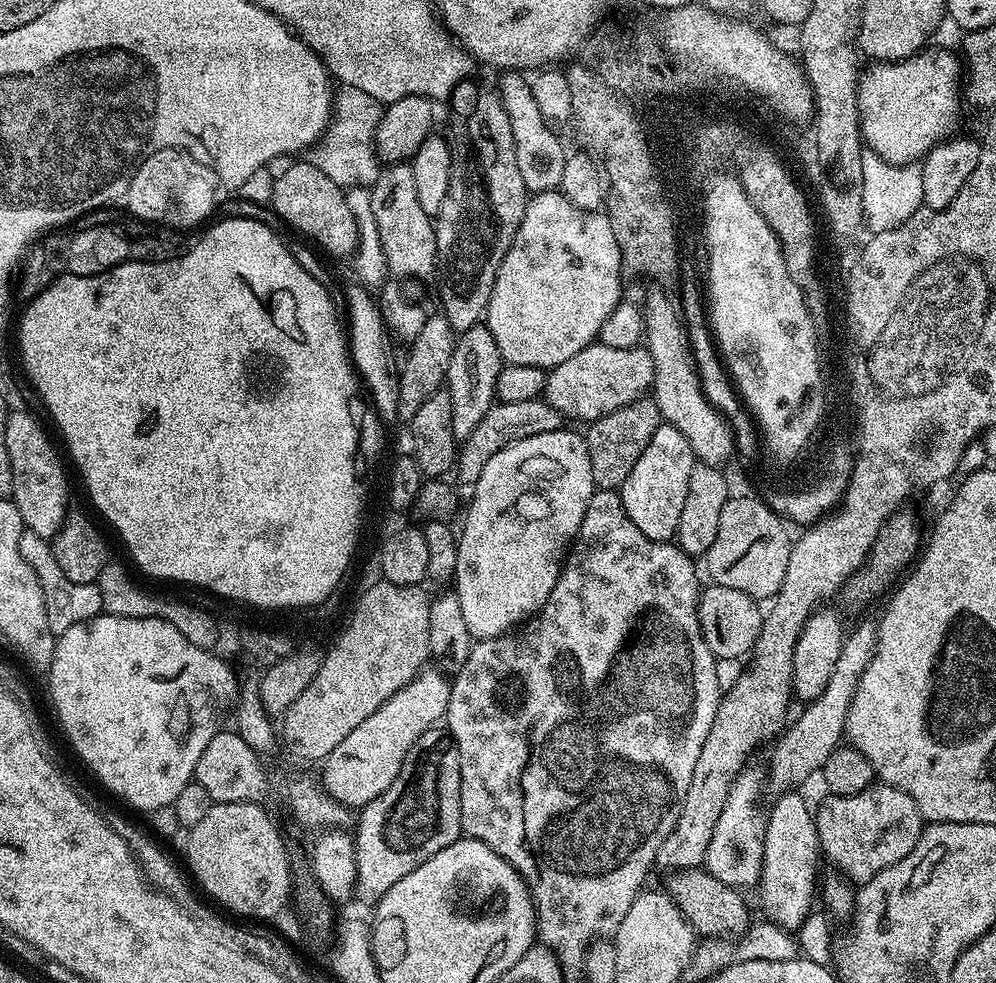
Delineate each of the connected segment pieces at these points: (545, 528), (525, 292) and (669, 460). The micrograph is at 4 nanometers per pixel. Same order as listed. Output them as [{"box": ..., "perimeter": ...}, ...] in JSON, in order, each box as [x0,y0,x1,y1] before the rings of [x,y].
[{"box":[454,431,598,640],"perimeter":[[[568,431],[534,434],[507,444],[502,450],[498,450],[498,454],[494,454],[490,458],[490,462],[486,462],[486,467],[482,469],[482,474],[476,479],[475,485],[471,489],[471,492],[473,491],[472,501],[468,504],[468,517],[464,520],[464,533],[462,531],[459,533],[456,546],[458,562],[454,577],[454,591],[462,602],[462,614],[466,617],[466,626],[476,640],[492,640],[495,636],[503,636],[509,630],[515,629],[521,622],[535,616],[544,607],[544,603],[550,598],[550,590],[554,590],[556,580],[560,577],[560,569],[566,559],[566,553],[580,532],[582,518],[586,514],[586,506],[590,506],[590,498],[598,489],[594,482],[594,474],[590,470],[587,439],[581,433],[579,436],[576,432]]]},{"box":[486,190,623,370],"perimeter":[[[559,190],[535,193],[529,199],[510,250],[506,250],[498,266],[486,313],[488,329],[494,334],[494,342],[498,342],[505,365],[551,370],[566,362],[566,358],[574,358],[578,350],[599,337],[604,322],[623,299],[622,274],[621,251],[603,211],[582,210]]]},{"box":[618,423,697,542],"perimeter":[[[665,423],[654,430],[654,438],[650,438],[646,450],[642,450],[642,458],[638,458],[634,470],[630,470],[630,478],[626,478],[618,490],[630,522],[634,522],[634,526],[638,526],[646,538],[668,542],[677,535],[692,468],[697,463],[690,442],[686,442],[682,430]]]}]

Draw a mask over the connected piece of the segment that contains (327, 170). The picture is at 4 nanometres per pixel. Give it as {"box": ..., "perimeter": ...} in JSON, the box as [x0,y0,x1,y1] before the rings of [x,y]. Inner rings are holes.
{"box":[314,86,382,188],"perimeter":[[[347,86],[335,89],[332,119],[328,121],[328,129],[315,145],[314,163],[339,188],[365,188],[378,178],[382,164],[376,154],[376,128],[380,125],[381,115],[380,101],[370,98],[366,90]]]}

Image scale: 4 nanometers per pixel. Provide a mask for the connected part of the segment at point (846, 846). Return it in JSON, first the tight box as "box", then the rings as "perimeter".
{"box":[814,782,926,886],"perimeter":[[[876,782],[872,787],[862,790],[858,794],[829,795],[827,799],[822,801],[820,809],[817,807],[814,812],[820,839],[820,851],[823,859],[829,860],[836,867],[833,869],[839,870],[849,881],[858,886],[866,883],[870,878],[874,878],[874,874],[894,866],[894,862],[906,858],[906,854],[910,854],[910,850],[914,850],[921,832],[926,827],[926,821],[920,815],[914,798],[910,798],[910,794],[906,794],[892,784]]]}

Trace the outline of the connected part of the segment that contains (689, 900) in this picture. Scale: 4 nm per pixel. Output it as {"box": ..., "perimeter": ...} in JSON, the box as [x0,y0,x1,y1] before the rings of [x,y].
{"box":[666,867,748,938],"perimeter":[[[703,867],[671,873],[666,891],[680,912],[692,923],[692,928],[704,938],[739,938],[748,930],[748,904],[741,893],[729,884],[718,882],[713,873]]]}

